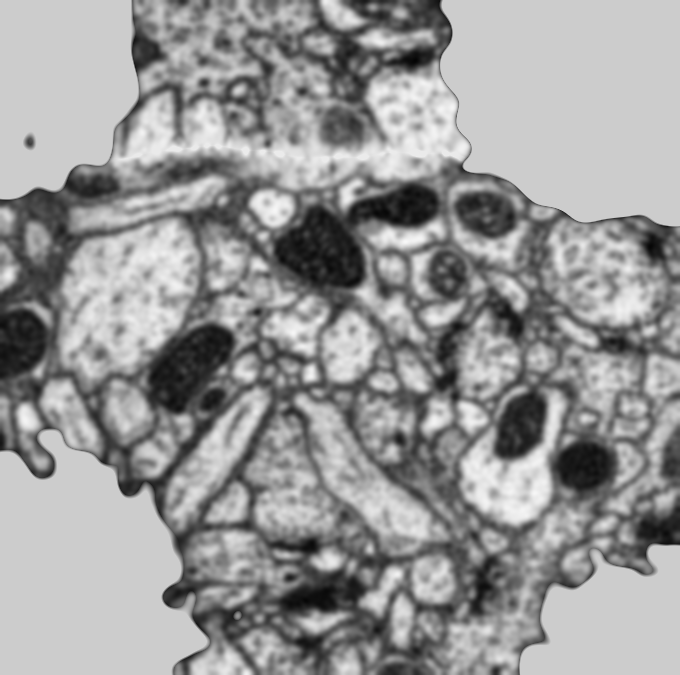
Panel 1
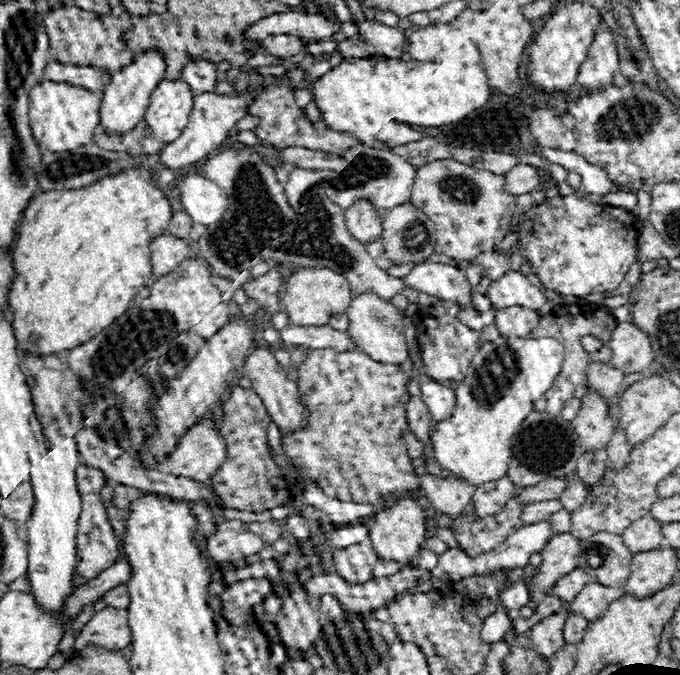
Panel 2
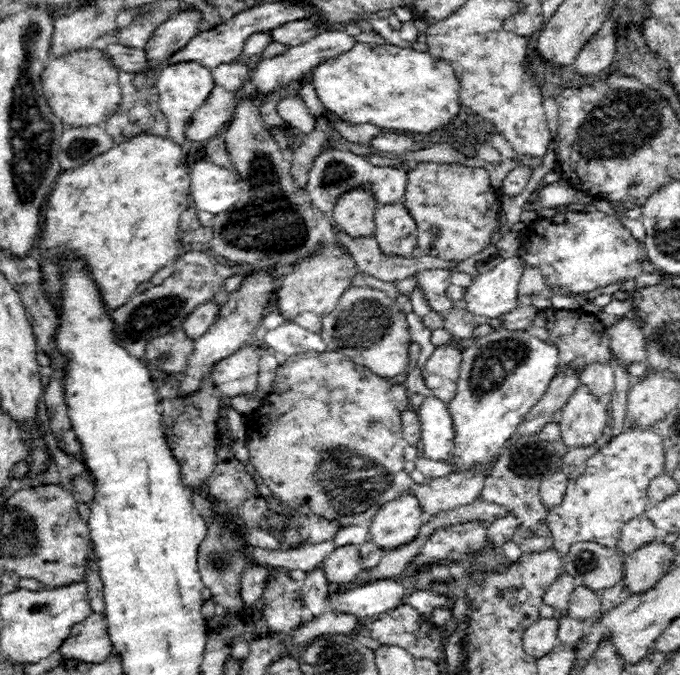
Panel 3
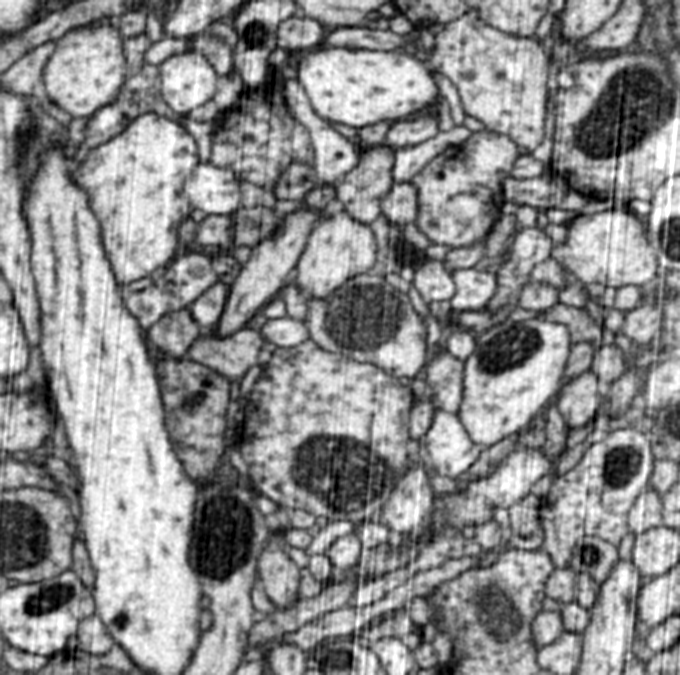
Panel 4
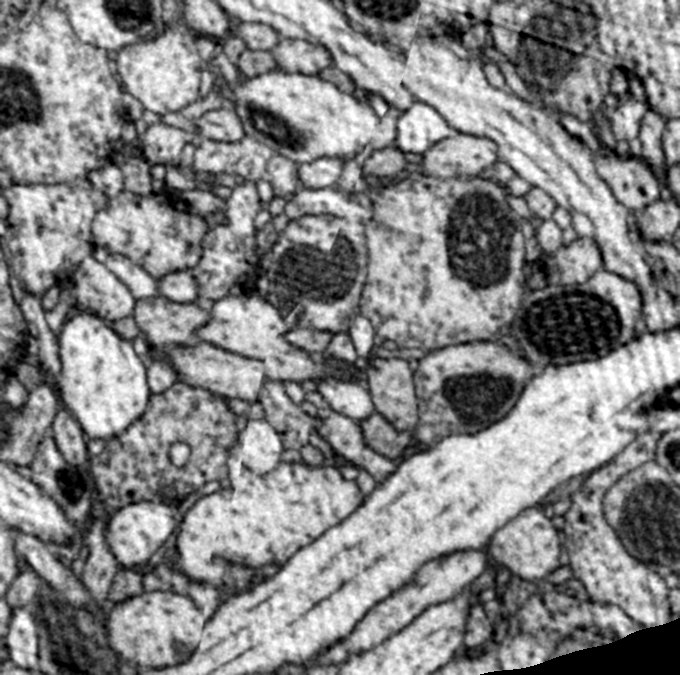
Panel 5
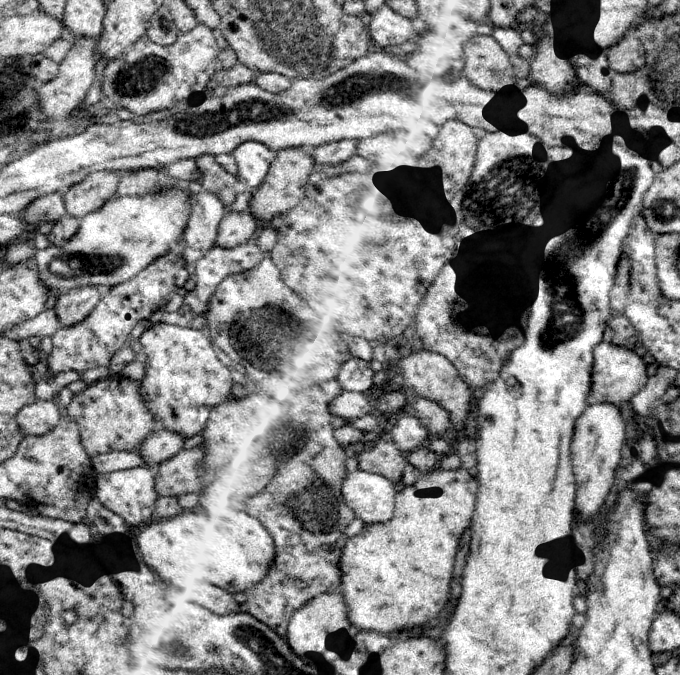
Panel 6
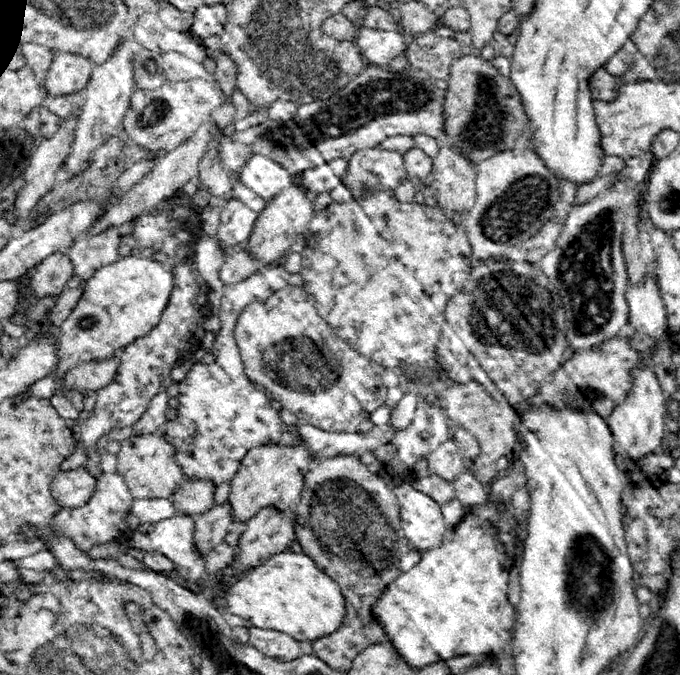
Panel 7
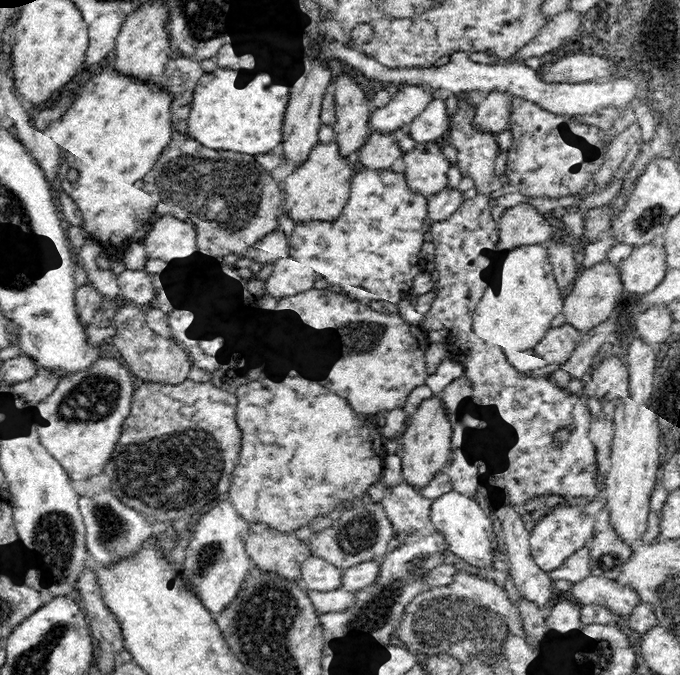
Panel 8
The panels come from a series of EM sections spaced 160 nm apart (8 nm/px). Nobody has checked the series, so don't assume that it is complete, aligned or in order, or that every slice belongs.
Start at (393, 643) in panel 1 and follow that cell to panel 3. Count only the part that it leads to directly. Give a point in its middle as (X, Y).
(344, 564)

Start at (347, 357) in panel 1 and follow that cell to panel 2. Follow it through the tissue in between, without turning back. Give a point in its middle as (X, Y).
(313, 296)

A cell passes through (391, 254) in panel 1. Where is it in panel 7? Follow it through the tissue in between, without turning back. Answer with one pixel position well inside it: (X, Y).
(210, 528)

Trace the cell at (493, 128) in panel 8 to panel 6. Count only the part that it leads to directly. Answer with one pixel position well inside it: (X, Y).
(40, 416)

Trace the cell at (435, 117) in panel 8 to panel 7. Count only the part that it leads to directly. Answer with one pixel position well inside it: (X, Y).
(142, 511)

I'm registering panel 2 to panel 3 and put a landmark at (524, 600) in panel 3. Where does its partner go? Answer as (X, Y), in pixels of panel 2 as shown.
(537, 587)

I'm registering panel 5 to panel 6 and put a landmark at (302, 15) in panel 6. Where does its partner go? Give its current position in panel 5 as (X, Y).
(565, 55)

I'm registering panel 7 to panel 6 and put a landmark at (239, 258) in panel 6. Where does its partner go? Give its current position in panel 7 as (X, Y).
(263, 285)

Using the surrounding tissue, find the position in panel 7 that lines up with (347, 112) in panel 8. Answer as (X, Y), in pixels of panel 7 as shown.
(195, 559)

